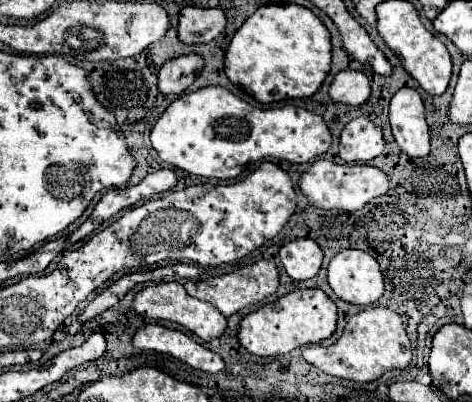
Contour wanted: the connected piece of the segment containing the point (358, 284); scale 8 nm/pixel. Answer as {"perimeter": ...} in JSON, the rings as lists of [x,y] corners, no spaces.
{"perimeter":[[[341,250],[327,272],[333,292],[351,304],[367,306],[383,294],[383,274],[379,262],[361,250]]]}

